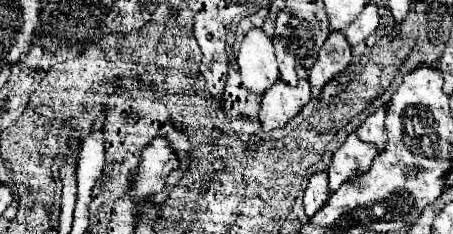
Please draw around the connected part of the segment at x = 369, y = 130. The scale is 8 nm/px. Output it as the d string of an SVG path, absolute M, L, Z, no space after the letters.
M385 105L377 107L377 109L361 123L361 127L357 129L357 137L359 137L361 141L377 143L379 151L383 151L385 139L387 139L387 131L385 131L385 125L383 125L383 121L385 121L385 111L387 111Z

